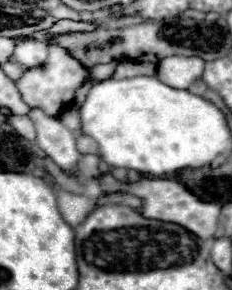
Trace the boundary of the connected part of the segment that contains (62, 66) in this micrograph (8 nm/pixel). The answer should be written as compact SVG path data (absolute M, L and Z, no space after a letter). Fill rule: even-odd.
M47 37L47 47L49 47L49 57L43 65L39 67L33 67L33 69L27 69L23 73L23 77L17 81L17 87L23 95L23 101L29 105L29 107L41 107L47 115L53 115L57 117L67 105L73 103L75 99L75 91L87 83L87 81L93 81L93 83L99 83L99 81L105 81L105 79L111 79L115 67L117 67L117 59L109 61L109 63L97 63L93 67L87 67L83 65L79 59L75 59L73 55L69 55L69 51L61 45L57 45L53 41L55 37Z

